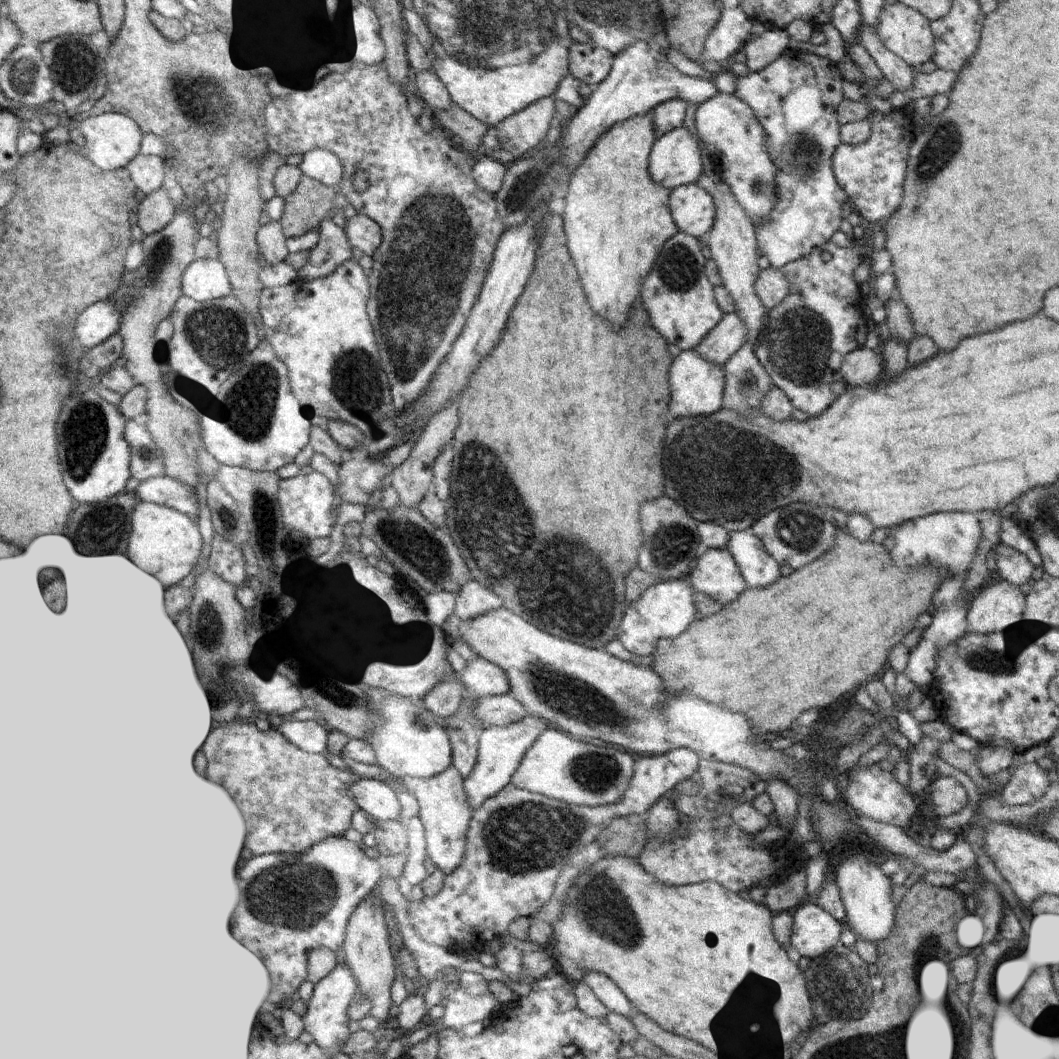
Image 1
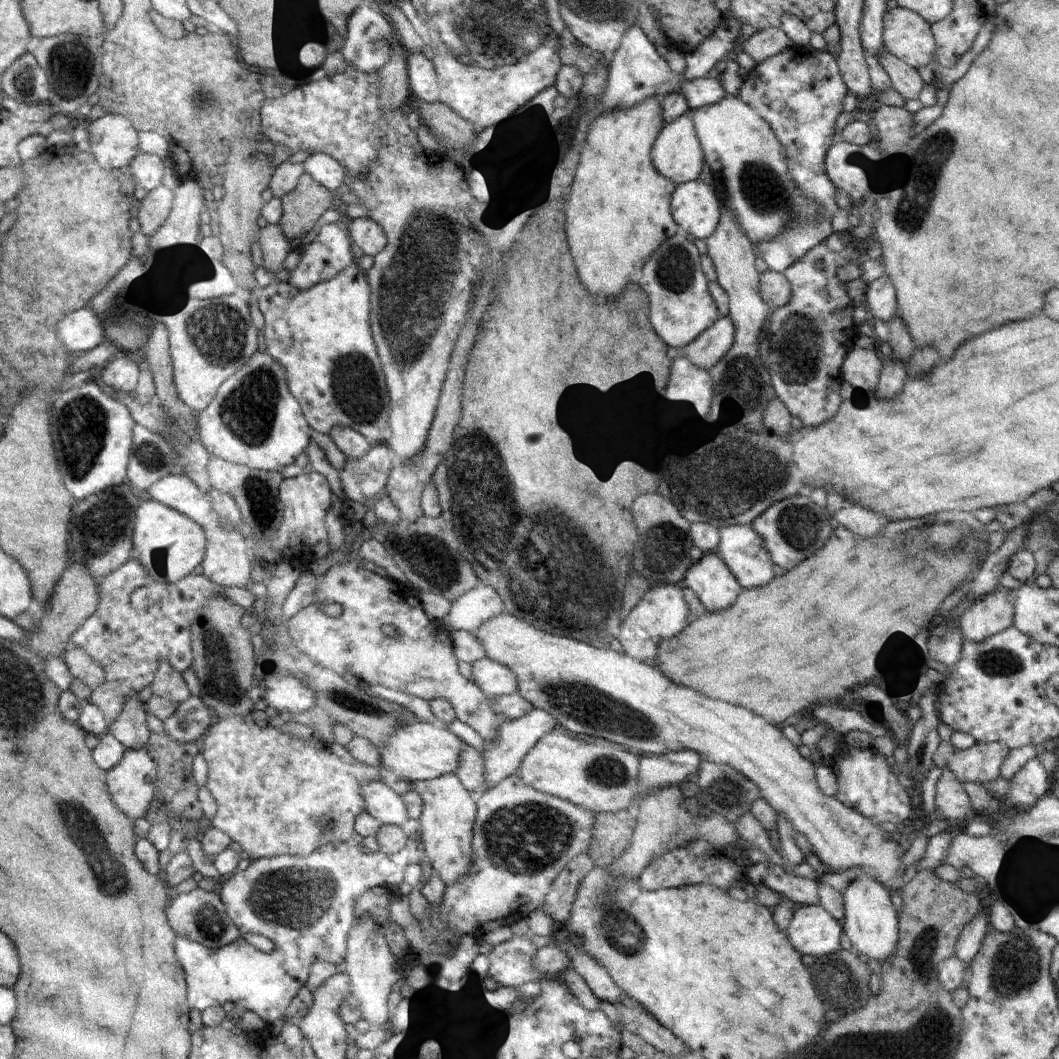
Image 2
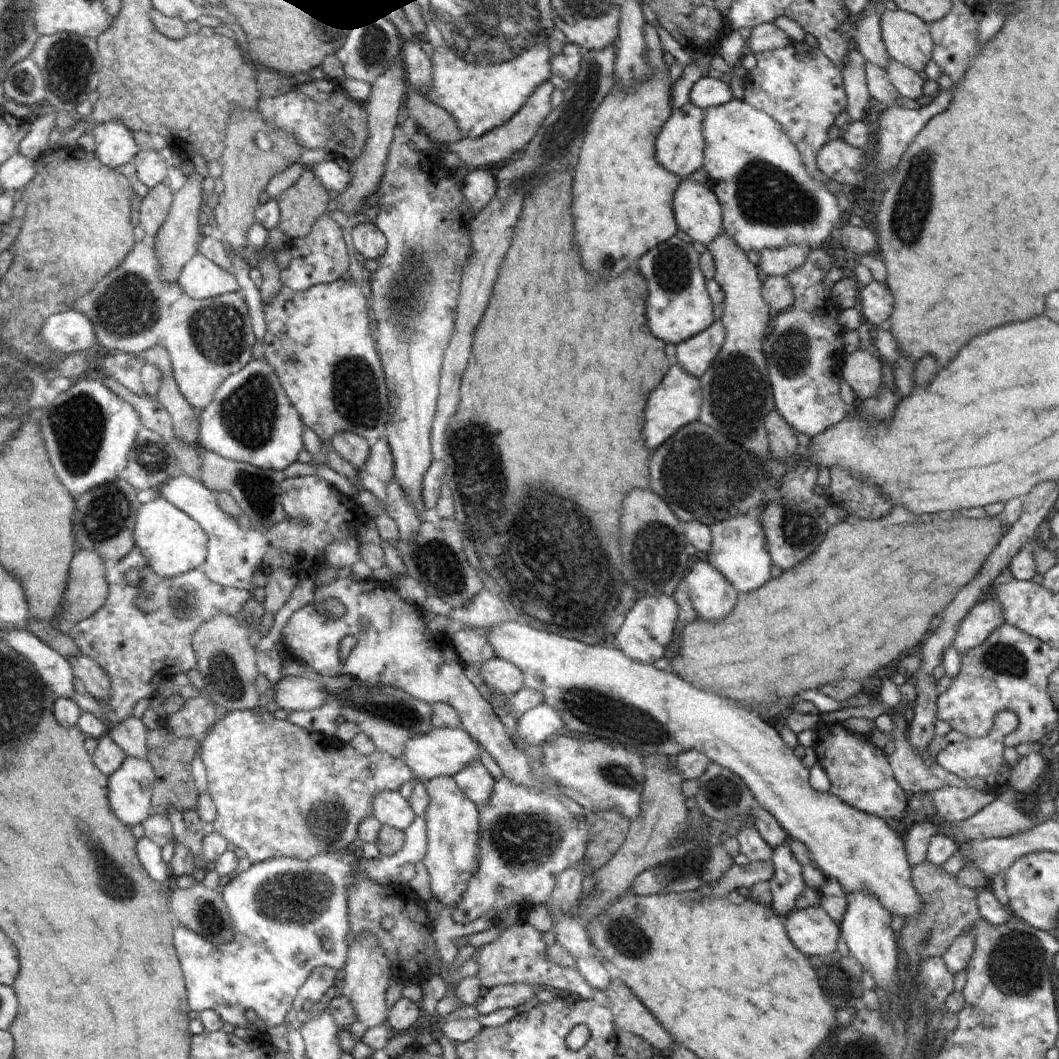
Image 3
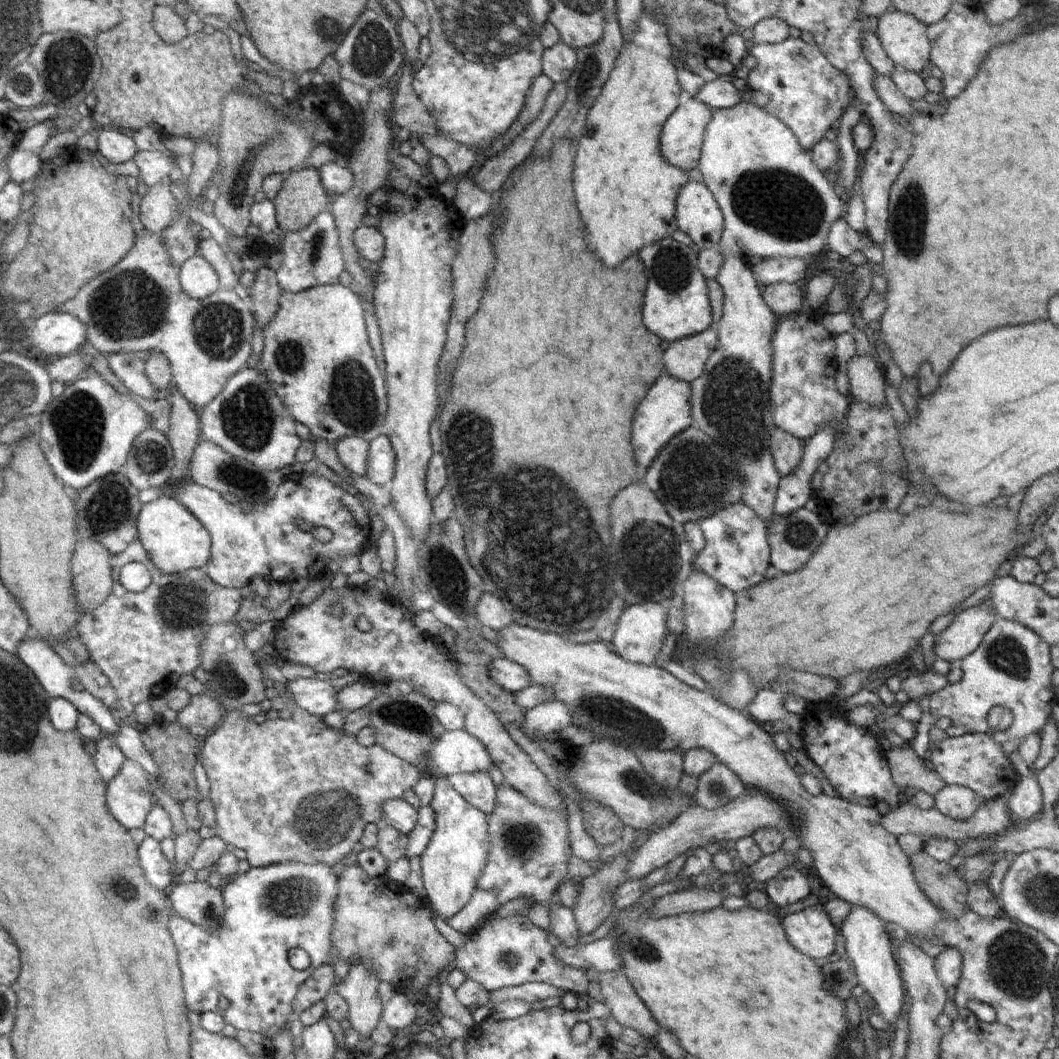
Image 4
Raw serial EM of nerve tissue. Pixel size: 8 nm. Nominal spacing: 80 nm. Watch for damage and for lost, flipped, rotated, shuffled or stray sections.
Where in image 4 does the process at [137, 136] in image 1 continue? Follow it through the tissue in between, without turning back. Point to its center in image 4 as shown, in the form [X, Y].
[118, 149]

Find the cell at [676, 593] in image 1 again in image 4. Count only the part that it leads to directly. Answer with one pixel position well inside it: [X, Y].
[641, 633]

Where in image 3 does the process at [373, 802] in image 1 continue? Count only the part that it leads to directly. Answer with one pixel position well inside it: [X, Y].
[391, 809]

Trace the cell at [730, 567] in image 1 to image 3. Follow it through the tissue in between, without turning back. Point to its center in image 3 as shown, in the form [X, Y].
[713, 597]

